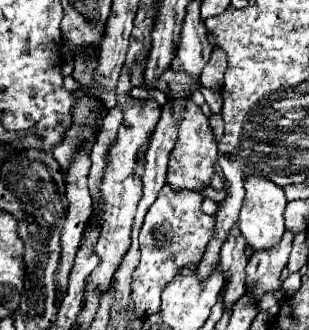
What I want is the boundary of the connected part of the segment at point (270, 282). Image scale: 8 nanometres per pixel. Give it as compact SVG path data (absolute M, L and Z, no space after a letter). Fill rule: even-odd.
M285 231L279 245L275 245L265 253L253 253L249 257L245 269L245 285L247 293L253 297L253 305L257 305L265 293L281 289L281 269L287 265L291 241L293 233Z

